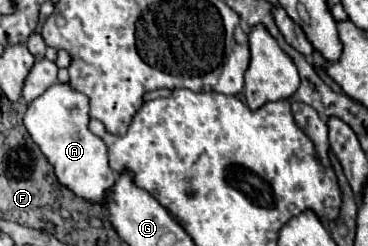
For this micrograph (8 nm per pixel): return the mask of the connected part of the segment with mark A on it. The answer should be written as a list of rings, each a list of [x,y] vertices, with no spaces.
[[[53,83],[43,95],[33,99],[23,117],[27,131],[39,149],[47,155],[55,167],[57,179],[69,187],[75,195],[103,203],[107,189],[115,183],[117,173],[107,163],[107,147],[103,141],[89,131],[89,99],[77,91],[71,83]]]

